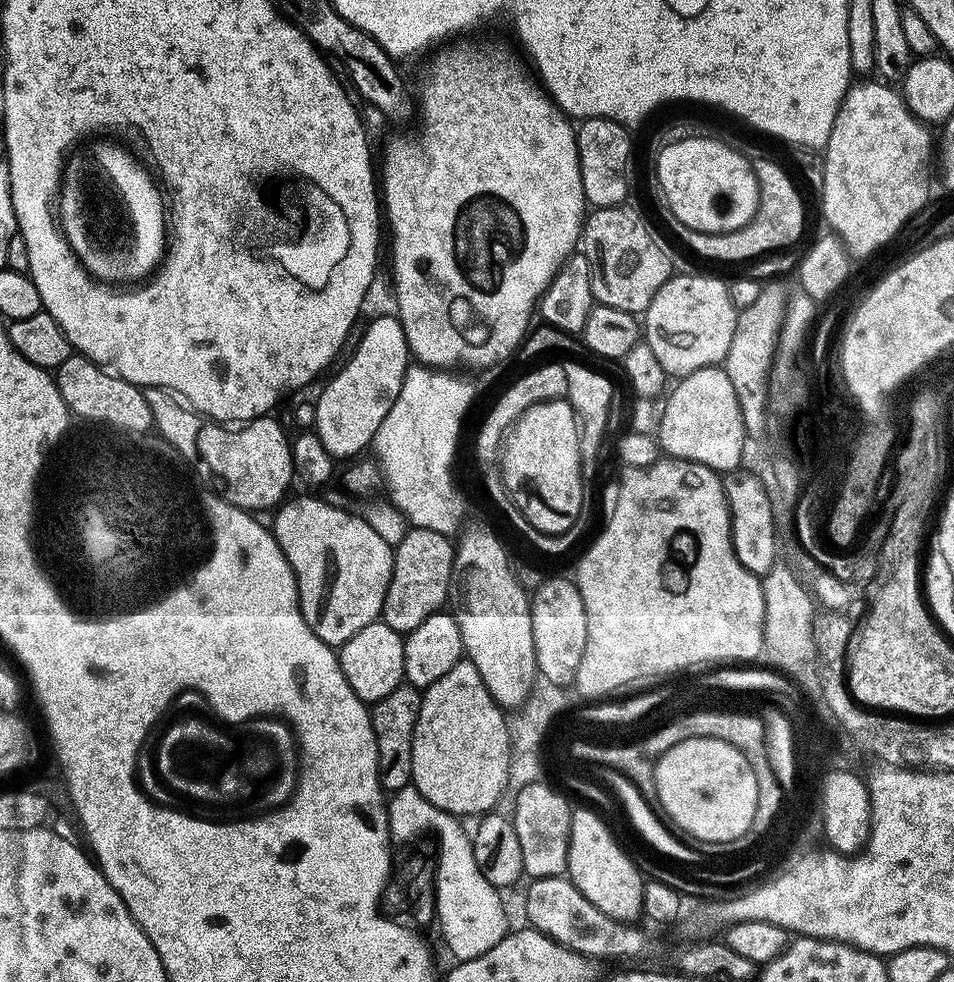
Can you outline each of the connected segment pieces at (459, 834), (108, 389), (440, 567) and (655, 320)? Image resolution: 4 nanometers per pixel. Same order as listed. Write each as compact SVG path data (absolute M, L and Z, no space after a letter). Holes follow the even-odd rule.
M407 784L387 801L388 832L393 843L412 842L425 828L436 828L438 860L434 862L434 914L444 940L457 961L469 960L496 946L509 931L501 891L486 881L474 859L473 833L477 817L458 817L433 806L415 784Z
M73 354L62 362L62 366L55 369L54 379L58 390L64 388L64 396L68 404L76 408L84 416L100 416L100 420L124 424L124 432L134 430L149 431L153 427L150 406L146 406L144 388L123 380L119 374L113 374L101 365L91 361L87 356ZM112 375L112 376L111 376Z
M409 527L405 536L394 547L392 554L392 577L386 590L384 599L383 623L389 624L394 631L407 634L414 631L426 618L430 618L435 612L441 611L448 600L448 591L454 588L454 565L456 562L456 550L453 541L449 537L438 534L438 530L429 528Z
M676 274L657 290L650 306L642 313L642 336L669 377L688 376L694 370L723 365L737 313L725 281L716 276Z

